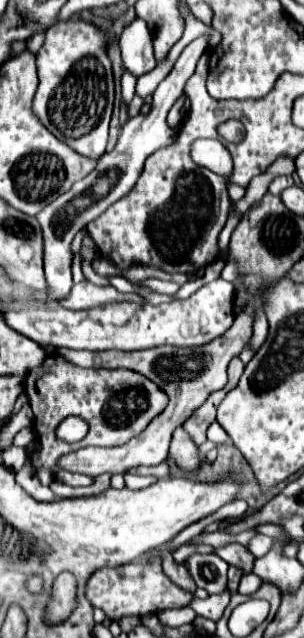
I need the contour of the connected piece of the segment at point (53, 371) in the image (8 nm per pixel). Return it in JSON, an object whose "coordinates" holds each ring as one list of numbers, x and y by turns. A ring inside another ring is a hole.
{"coordinates":[[48,355,38,369,32,369,24,381,24,391,34,411,34,429,38,433,40,463,48,467,56,479,64,479,64,483,68,485,88,485,92,483,92,479,84,475,56,475,58,471,56,459,60,455,78,451,80,447,86,445,100,445,100,447,124,445,134,435,140,435,148,427,148,423,156,415,160,415,168,405,168,395,142,375,136,375,132,371,120,371,118,375,116,371,84,369,66,361,60,355],[66,415,78,415,84,421,88,421,90,429,82,441,62,443,60,439,56,439,54,429,62,419,66,419]]}

